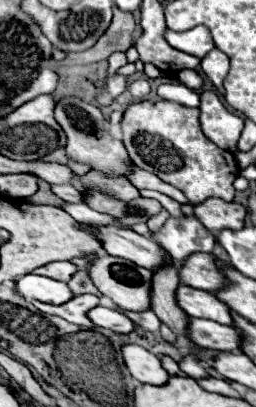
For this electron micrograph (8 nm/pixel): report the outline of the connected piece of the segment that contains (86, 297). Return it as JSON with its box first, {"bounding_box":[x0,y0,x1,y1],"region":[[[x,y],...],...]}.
{"bounding_box":[32,294,100,328],"region":[[[82,294],[82,296],[74,296],[74,300],[68,300],[66,304],[60,304],[60,306],[54,306],[54,304],[46,304],[46,302],[38,302],[38,300],[32,300],[32,304],[42,312],[42,314],[54,314],[54,316],[60,316],[72,324],[78,324],[78,326],[86,326],[86,328],[94,328],[94,324],[90,324],[90,320],[86,320],[86,312],[94,306],[100,304],[98,296],[92,296],[92,294]]]}

